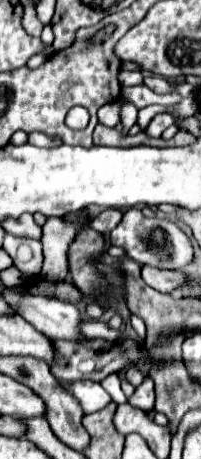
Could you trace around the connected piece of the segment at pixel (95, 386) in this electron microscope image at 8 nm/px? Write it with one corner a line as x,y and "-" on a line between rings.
60,381
66,389
74,393
74,397
80,401
84,413
94,413
98,409
104,409
110,403
110,395
102,389
100,383
94,381
74,381
74,383
64,383

